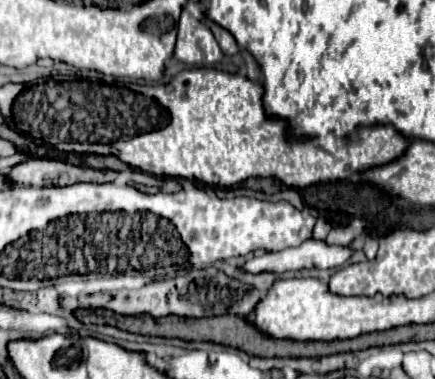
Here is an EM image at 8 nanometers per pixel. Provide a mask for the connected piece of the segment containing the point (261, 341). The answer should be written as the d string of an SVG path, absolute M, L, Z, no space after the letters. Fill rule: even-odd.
M76 309L74 311L76 319L82 323L98 323L98 325L114 325L118 329L126 329L130 333L140 333L140 335L158 335L158 337L178 337L184 341L212 341L220 345L228 345L234 349L240 349L248 355L258 355L258 357L324 357L324 355L334 355L334 353L344 353L344 351L360 351L376 345L386 345L386 333L370 333L370 335L360 335L356 339L344 339L344 341L290 341L290 339L272 339L252 325L248 325L242 317L226 315L226 317L176 317L176 315L166 315L166 317L150 317L150 315L138 315L138 317L128 317L128 315L118 315L112 311L104 309Z

